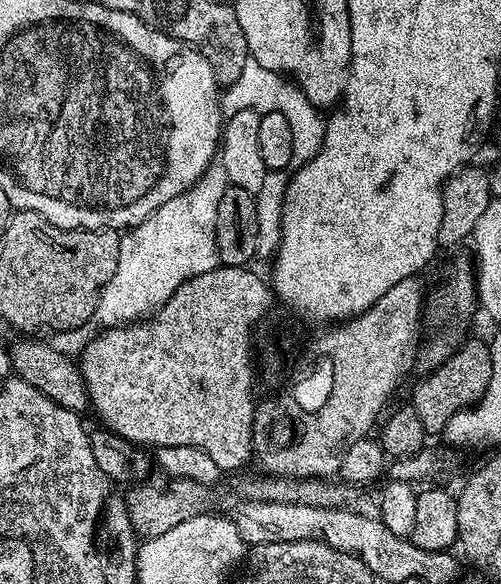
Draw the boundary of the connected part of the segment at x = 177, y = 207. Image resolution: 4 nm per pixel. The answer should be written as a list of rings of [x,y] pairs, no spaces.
[[[213,163],[185,193],[170,199],[170,203],[164,203],[162,207],[158,207],[158,211],[142,219],[142,223],[132,226],[121,236],[118,247],[118,267],[110,283],[106,283],[106,287],[100,292],[100,301],[96,305],[95,324],[100,324],[100,327],[112,327],[117,323],[142,321],[162,308],[170,299],[170,295],[178,291],[178,287],[182,287],[184,283],[206,271],[217,268],[218,203],[222,203],[222,195],[227,185],[228,177],[224,173],[224,168],[218,163]]]

